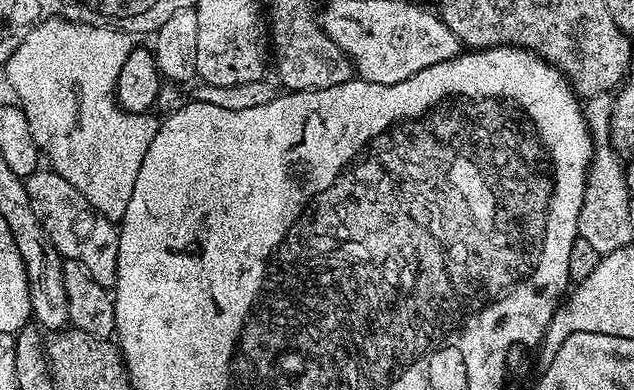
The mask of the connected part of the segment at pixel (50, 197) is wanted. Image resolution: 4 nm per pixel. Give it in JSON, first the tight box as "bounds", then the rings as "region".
{"bounds":[25,168,119,288],"region":[[[39,168],[35,174],[25,179],[26,191],[34,205],[36,216],[48,236],[48,240],[61,254],[63,259],[82,262],[84,268],[96,280],[96,284],[113,288],[116,284],[116,264],[118,263],[119,227],[109,218],[105,218],[84,200],[64,176],[49,168]]]}

